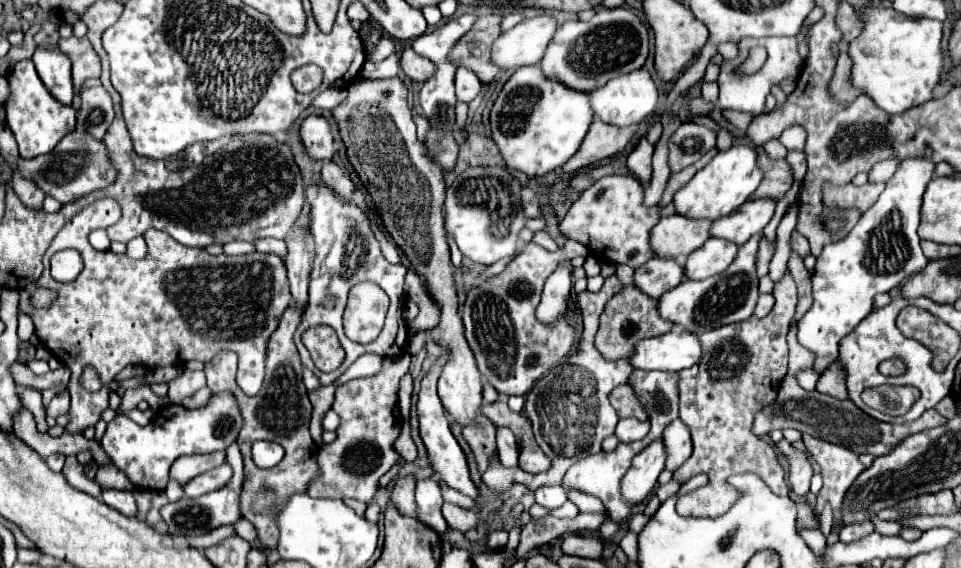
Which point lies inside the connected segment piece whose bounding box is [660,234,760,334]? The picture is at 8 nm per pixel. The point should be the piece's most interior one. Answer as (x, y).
(728, 297)

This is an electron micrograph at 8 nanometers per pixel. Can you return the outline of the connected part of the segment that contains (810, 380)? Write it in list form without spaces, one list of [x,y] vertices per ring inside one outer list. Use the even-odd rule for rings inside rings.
[[[806,368],[806,370],[800,370],[800,372],[796,374],[796,380],[798,380],[798,384],[800,384],[804,390],[814,390],[818,378],[820,378],[820,374],[818,374],[814,368]]]

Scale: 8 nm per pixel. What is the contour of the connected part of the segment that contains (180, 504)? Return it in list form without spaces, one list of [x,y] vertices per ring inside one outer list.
[[[234,442],[228,450],[226,450],[226,462],[232,466],[234,476],[232,480],[220,488],[218,492],[210,492],[204,494],[200,498],[188,498],[182,496],[178,502],[166,504],[160,514],[162,520],[168,524],[170,534],[184,534],[184,536],[198,536],[198,534],[206,534],[222,524],[234,524],[240,518],[240,510],[238,510],[238,498],[240,498],[240,488],[242,488],[242,454],[238,450],[238,444]]]

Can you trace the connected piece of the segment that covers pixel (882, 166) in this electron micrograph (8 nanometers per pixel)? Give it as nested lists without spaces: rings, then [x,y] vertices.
[[[892,156],[892,158],[886,158],[886,160],[880,160],[874,164],[874,168],[870,170],[870,182],[886,182],[892,178],[892,174],[896,172],[898,168],[898,160]]]

